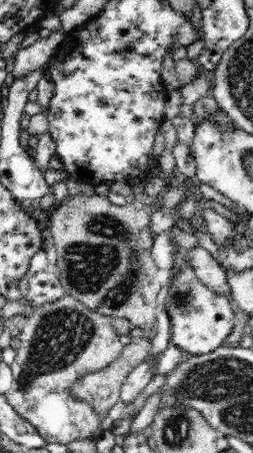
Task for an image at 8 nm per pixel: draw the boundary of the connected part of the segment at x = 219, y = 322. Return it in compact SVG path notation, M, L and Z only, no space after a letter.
M185 258L185 263L174 278L168 284L164 301L164 306L171 321L170 342L175 344L181 351L194 356L214 352L223 344L226 344L226 338L233 330L235 312L231 308L231 300L202 284L197 279L188 258Z

